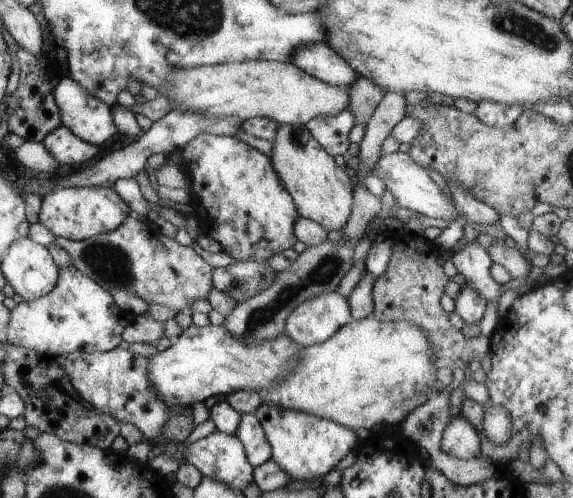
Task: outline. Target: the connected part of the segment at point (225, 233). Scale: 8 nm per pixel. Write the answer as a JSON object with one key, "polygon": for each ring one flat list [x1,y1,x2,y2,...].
{"polygon":[[201,133,187,141,181,149,182,167,187,169,192,183,191,204,196,212,206,213,207,235,219,242,223,252,231,254,236,261,257,261,267,264,267,260,283,250,289,250,297,242,294,222,298,210,292,196,278,177,269,156,238,140,231,135]]}

